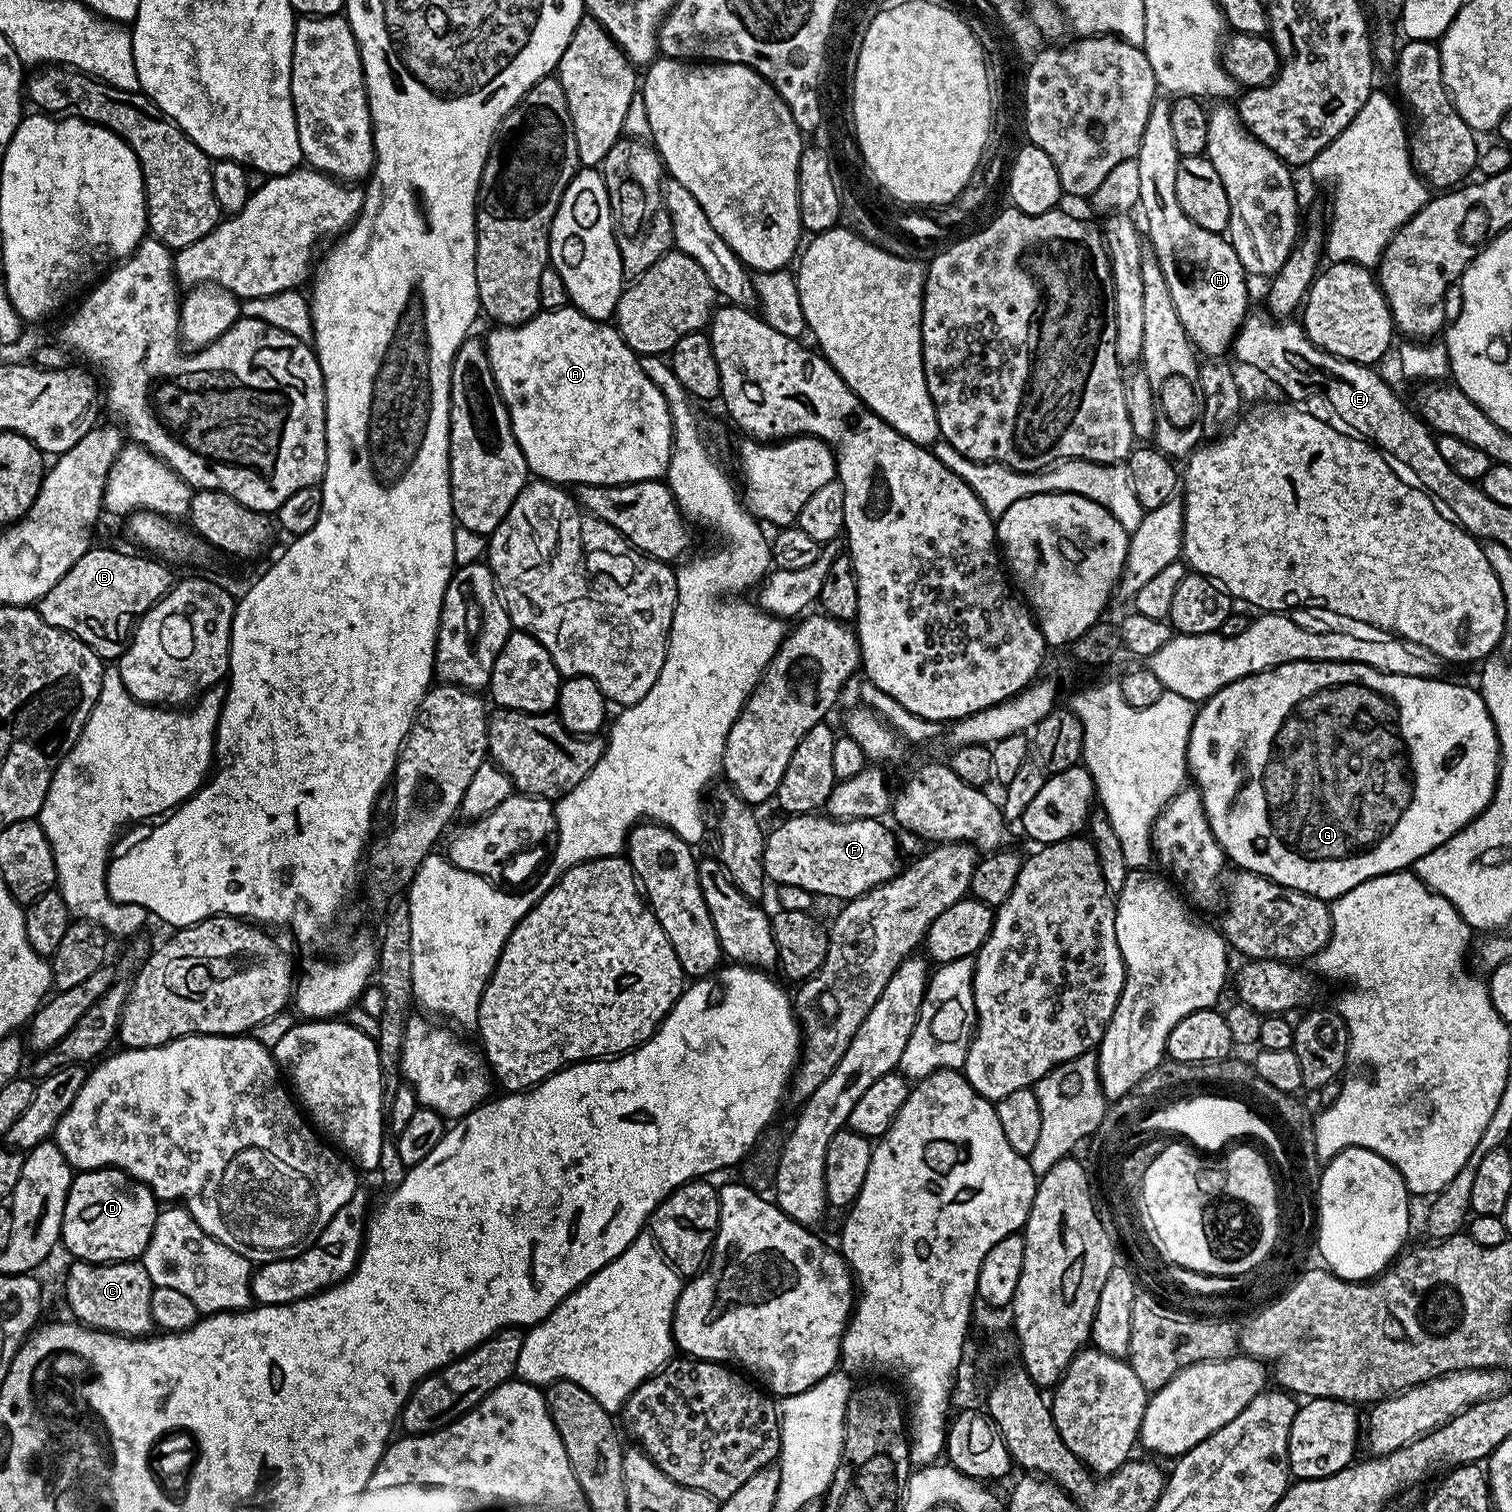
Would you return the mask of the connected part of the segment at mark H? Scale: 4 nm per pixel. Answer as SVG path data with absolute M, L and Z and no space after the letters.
M1157 98L1150 106L1146 130L1142 130L1142 146L1135 159L1139 175L1138 211L1148 223L1146 240L1151 255L1155 256L1158 266L1162 266L1170 298L1174 298L1174 310L1178 310L1178 318L1193 349L1200 354L1205 352L1208 355L1205 357L1220 358L1231 349L1236 333L1250 312L1246 273L1229 240L1219 232L1202 230L1202 226L1186 218L1182 206L1178 206L1174 174L1178 172L1180 158L1170 127L1170 103Z

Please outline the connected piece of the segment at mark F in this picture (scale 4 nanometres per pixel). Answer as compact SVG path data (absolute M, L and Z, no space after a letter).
M792 814L784 819L788 820L769 831L764 841L764 875L773 885L802 886L813 897L833 896L847 902L894 879L901 867L897 833L892 833L883 819L837 820L827 814Z

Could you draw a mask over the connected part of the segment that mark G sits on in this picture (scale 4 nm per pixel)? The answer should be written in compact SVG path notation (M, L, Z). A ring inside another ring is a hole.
M1295 660L1289 664L1279 664L1273 668L1266 668L1262 672L1255 672L1249 676L1238 678L1234 682L1222 686L1222 690L1218 690L1210 699L1203 701L1203 703L1199 705L1196 717L1194 718L1194 726L1190 730L1190 738L1188 739L1187 771L1190 773L1191 779L1192 776L1196 779L1193 781L1195 787L1200 789L1200 801L1204 804L1206 818L1210 822L1210 830L1214 830L1214 838L1218 838L1225 857L1227 857L1231 863L1233 860L1233 862L1236 863L1235 867L1237 869L1253 872L1259 876L1266 877L1268 880L1273 880L1275 884L1281 884L1287 888L1305 892L1307 896L1316 896L1320 900L1327 900L1329 902L1337 900L1339 896L1347 892L1353 893L1357 891L1361 886L1367 885L1369 882L1375 880L1377 876L1381 876L1387 872L1399 872L1401 870L1411 869L1418 858L1430 854L1438 846L1442 846L1442 842L1446 842L1453 834L1461 832L1466 825L1472 822L1475 816L1482 814L1482 810L1486 810L1486 806L1492 801L1492 796L1496 793L1496 778L1499 767L1500 743L1496 737L1496 727L1490 718L1490 714L1486 710L1486 702L1480 697L1480 693L1475 687L1467 688L1464 684L1451 684L1448 678L1399 676L1398 674L1390 674L1389 672L1379 672L1377 668L1371 668L1365 664L1339 664L1338 662L1318 662L1317 660Z

